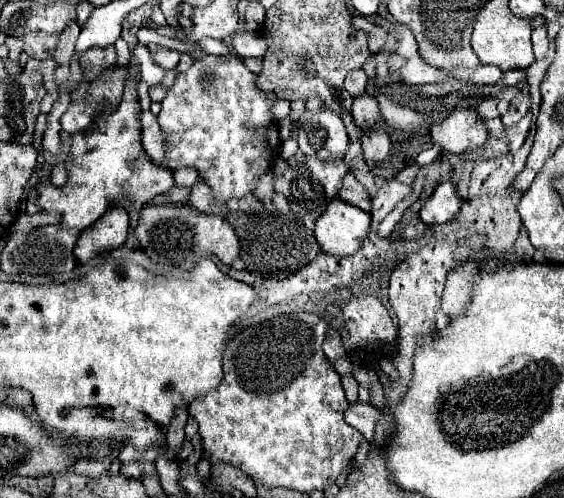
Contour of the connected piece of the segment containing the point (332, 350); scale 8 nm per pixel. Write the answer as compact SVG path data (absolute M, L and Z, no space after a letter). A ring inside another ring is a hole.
M327 330L327 338L325 338L325 342L323 342L323 350L325 350L325 356L331 360L331 362L335 362L335 360L339 360L341 356L345 356L345 348L343 348L343 344L341 344L341 336L339 336L339 332L337 330Z

